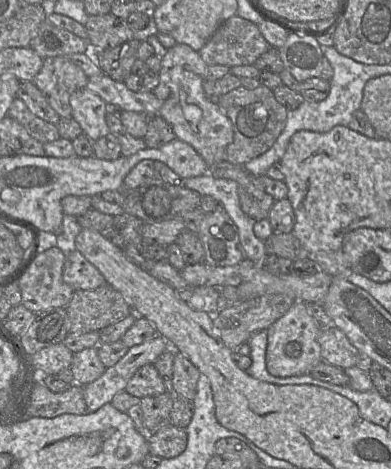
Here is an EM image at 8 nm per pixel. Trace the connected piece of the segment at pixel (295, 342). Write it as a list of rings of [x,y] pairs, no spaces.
[[[296,302],[289,311],[267,329],[266,367],[276,377],[309,375],[322,361],[318,336],[321,328],[307,310],[306,303]]]

